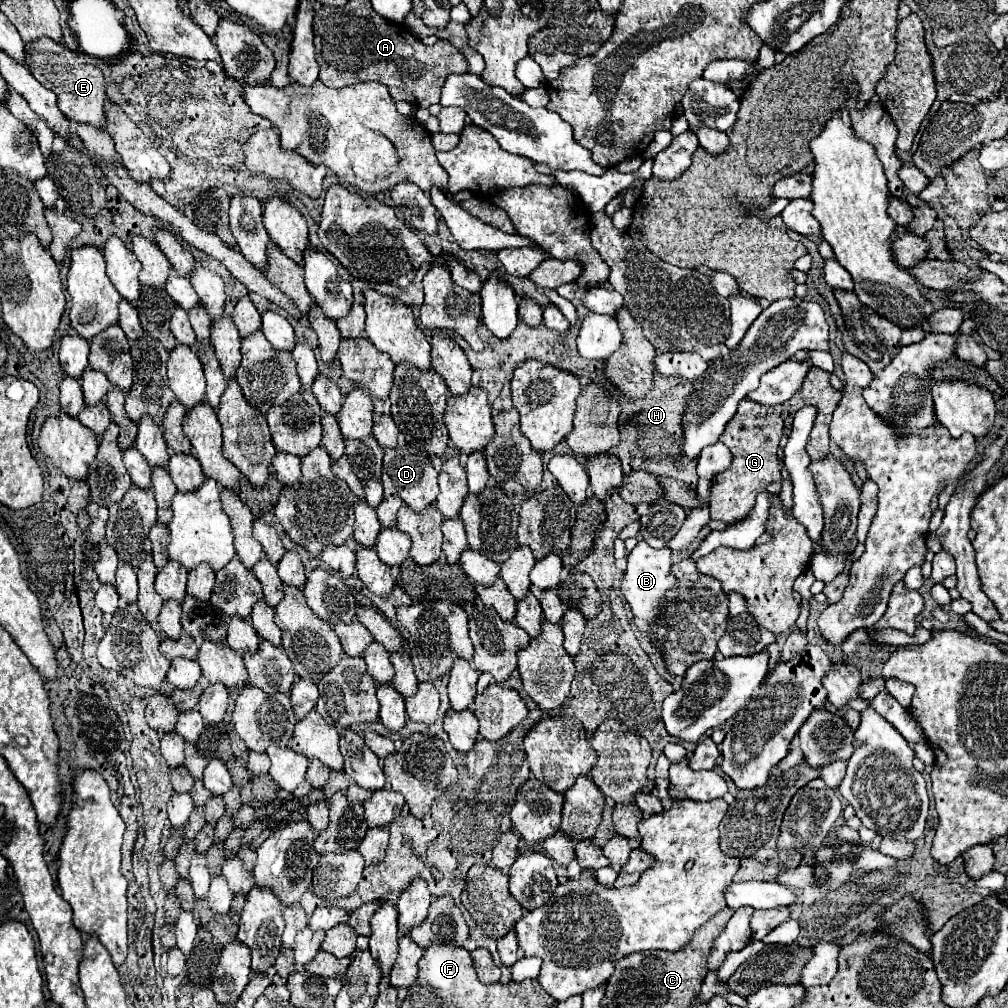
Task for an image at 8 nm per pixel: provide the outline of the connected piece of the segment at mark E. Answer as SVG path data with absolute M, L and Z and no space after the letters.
M40 38L26 44L26 64L32 76L58 98L58 108L68 120L90 124L94 128L106 126L104 106L106 106L106 82L102 72L90 64L84 56L68 50L64 44L58 44L50 38Z

